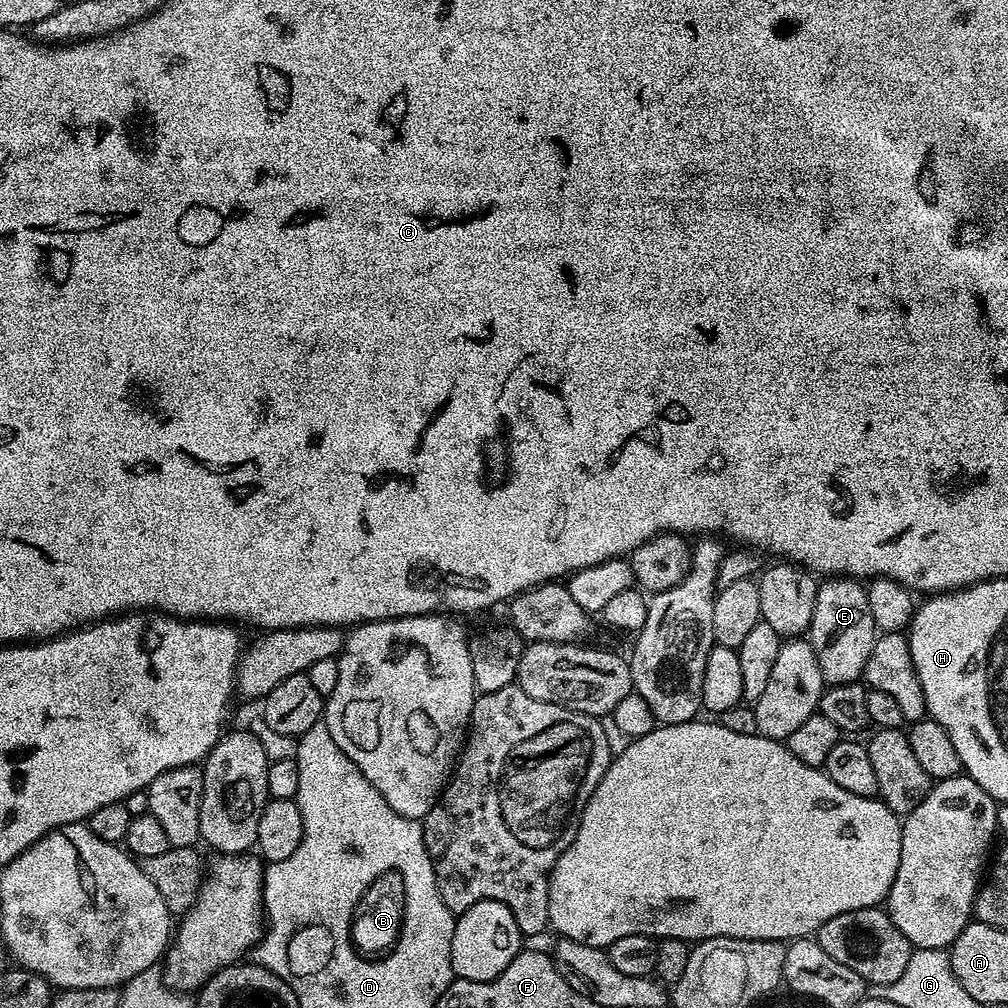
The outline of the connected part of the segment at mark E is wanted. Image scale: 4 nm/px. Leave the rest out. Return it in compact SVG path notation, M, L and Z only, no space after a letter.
M846 576L825 579L816 589L810 643L818 658L825 685L855 684L863 677L870 650L874 650L878 635L867 592L867 587L859 579Z

